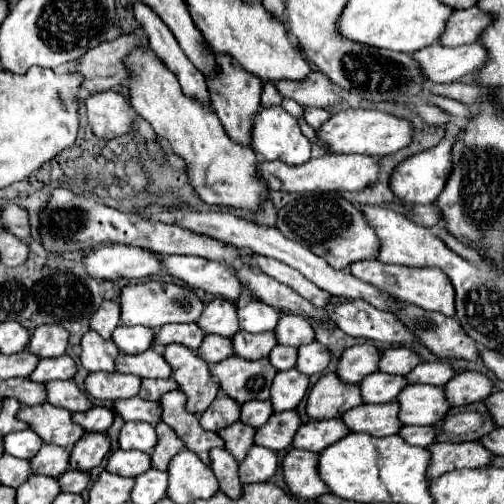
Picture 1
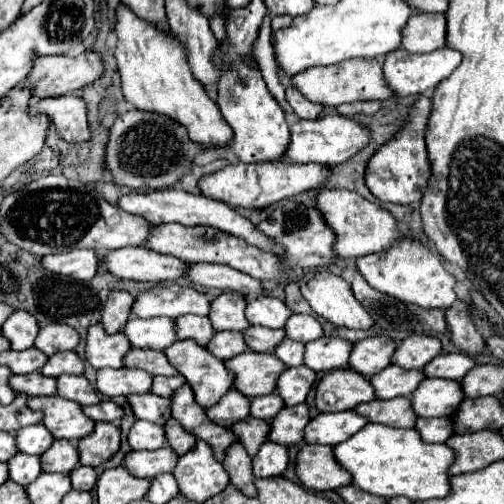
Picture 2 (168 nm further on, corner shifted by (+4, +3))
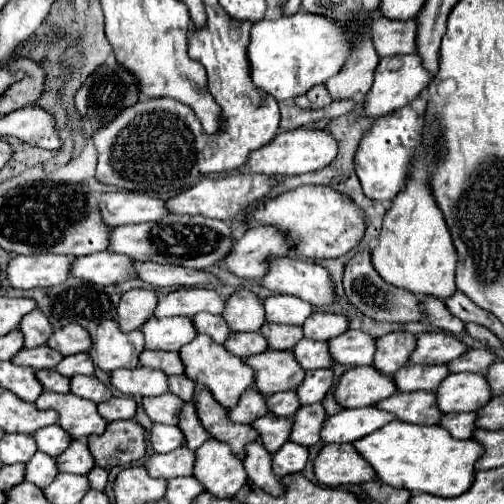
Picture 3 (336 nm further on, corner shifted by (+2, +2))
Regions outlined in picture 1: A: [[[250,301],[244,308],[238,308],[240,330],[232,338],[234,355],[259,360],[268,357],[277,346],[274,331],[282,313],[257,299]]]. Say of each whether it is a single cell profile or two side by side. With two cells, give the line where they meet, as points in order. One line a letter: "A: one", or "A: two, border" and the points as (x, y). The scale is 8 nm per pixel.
A: two, border (240, 329), (242, 328), (249, 332), (273, 331)

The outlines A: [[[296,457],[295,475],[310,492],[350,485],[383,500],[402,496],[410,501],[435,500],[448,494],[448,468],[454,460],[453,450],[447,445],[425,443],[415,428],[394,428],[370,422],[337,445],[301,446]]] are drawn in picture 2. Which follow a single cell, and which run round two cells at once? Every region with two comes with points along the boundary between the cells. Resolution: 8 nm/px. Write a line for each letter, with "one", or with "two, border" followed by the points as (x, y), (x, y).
A: two, border (333, 446), (333, 459), (349, 476), (350, 484)

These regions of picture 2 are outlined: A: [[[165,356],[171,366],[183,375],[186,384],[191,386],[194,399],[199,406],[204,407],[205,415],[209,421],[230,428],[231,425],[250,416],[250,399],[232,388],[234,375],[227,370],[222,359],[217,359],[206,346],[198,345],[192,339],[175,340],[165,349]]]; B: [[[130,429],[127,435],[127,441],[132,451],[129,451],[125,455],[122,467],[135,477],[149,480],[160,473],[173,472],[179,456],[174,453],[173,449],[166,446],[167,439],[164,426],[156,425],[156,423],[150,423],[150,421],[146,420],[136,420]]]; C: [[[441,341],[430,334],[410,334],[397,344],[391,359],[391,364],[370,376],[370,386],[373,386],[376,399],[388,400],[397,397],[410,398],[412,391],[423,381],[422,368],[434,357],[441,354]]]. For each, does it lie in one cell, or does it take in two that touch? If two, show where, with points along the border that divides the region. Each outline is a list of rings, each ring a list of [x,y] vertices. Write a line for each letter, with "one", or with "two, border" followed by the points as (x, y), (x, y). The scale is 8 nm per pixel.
A: two, border (231, 388), (218, 400), (205, 409)
B: two, border (165, 446), (163, 445), (151, 450), (132, 450)
C: two, border (391, 364), (396, 364), (402, 368), (421, 370)

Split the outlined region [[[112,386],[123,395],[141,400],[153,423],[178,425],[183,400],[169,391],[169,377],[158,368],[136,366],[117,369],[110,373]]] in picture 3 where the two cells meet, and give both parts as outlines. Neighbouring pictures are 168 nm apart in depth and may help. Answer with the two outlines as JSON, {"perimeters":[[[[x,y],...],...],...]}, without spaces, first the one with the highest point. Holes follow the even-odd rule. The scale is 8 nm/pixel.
{"perimeters":[[[[136,366],[133,369],[117,369],[110,373],[112,386],[123,395],[136,397],[155,397],[169,391],[169,377],[158,368]]],[[[171,391],[160,396],[143,397],[141,402],[153,423],[167,425],[178,425],[181,409],[185,405],[185,402]]]]}

